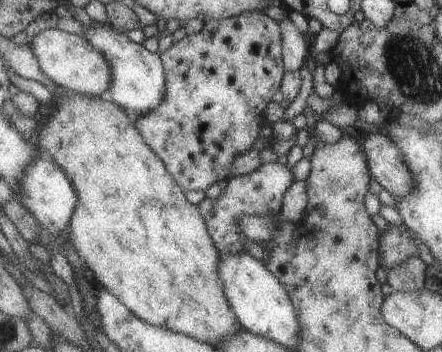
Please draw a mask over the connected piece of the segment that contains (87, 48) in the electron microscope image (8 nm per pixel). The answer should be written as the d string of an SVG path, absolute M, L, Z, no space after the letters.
M49 28L35 35L30 45L43 73L48 75L64 92L73 91L101 97L105 91L109 91L113 83L111 63L107 61L102 51L97 51L97 48L82 35L68 33L58 28Z

